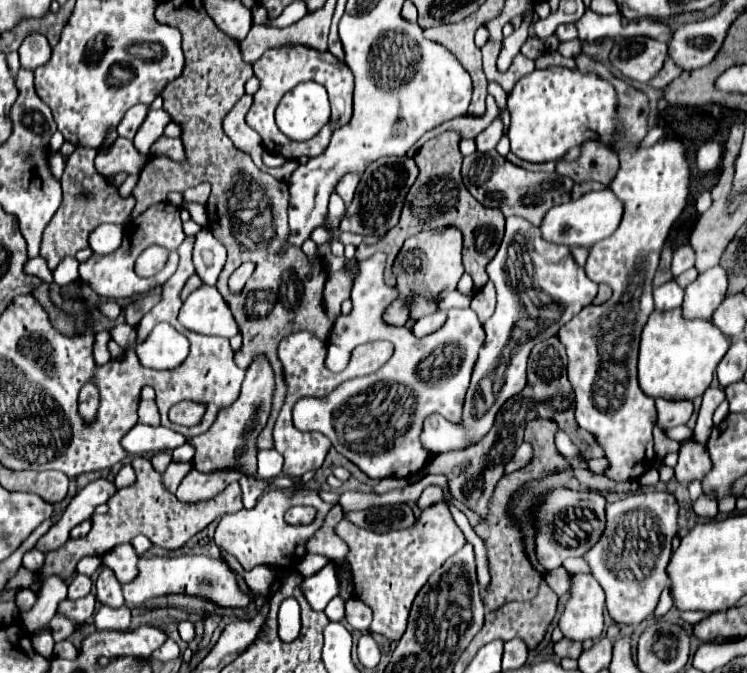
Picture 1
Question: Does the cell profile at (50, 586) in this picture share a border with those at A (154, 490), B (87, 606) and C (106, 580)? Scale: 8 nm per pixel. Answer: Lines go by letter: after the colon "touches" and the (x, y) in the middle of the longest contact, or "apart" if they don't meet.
A: touches (46, 578)
B: touches (59, 603)
C: apart

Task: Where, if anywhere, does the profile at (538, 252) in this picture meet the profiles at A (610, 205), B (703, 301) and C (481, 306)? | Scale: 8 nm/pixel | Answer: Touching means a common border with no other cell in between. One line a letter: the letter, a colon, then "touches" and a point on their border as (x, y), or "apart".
A: touches (549, 241)
B: apart
C: touches (496, 300)

